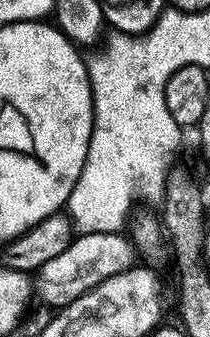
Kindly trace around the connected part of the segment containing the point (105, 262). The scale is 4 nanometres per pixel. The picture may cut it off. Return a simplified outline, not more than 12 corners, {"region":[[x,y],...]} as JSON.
{"region":[[122,232],[75,235],[33,273],[37,299],[65,308],[135,263]]}

